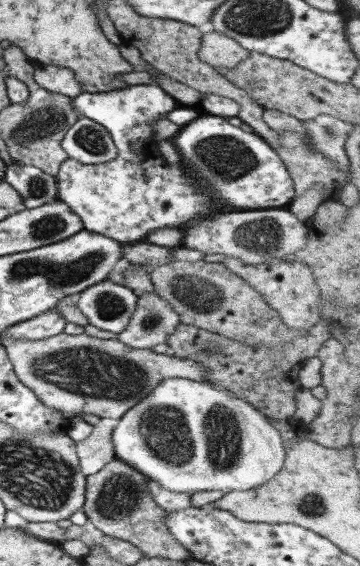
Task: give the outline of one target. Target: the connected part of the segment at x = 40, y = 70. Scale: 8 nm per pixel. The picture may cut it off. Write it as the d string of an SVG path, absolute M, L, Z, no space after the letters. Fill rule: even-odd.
M37 64L34 68L33 79L38 83L38 86L54 94L73 97L82 92L80 84L74 80L74 72L67 68Z

